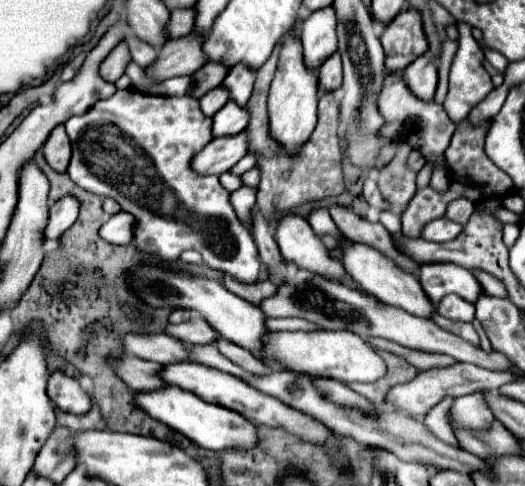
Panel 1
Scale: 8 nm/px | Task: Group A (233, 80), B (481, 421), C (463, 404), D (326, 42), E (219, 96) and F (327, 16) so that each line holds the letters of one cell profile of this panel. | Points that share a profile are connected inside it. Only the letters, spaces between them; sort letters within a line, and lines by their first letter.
A
B C
D F
E

